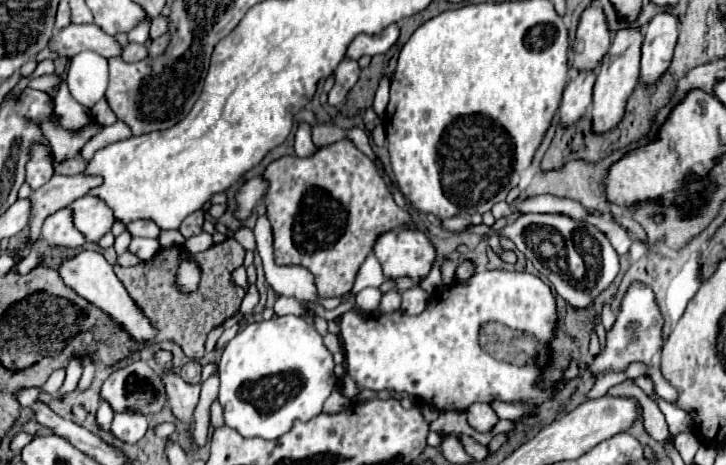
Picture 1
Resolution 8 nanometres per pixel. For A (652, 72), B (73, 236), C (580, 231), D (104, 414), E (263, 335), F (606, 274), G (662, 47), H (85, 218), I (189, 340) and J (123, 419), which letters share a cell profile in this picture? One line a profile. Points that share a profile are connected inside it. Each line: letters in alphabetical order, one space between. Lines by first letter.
A G
B
C F
D
E
H
I
J

